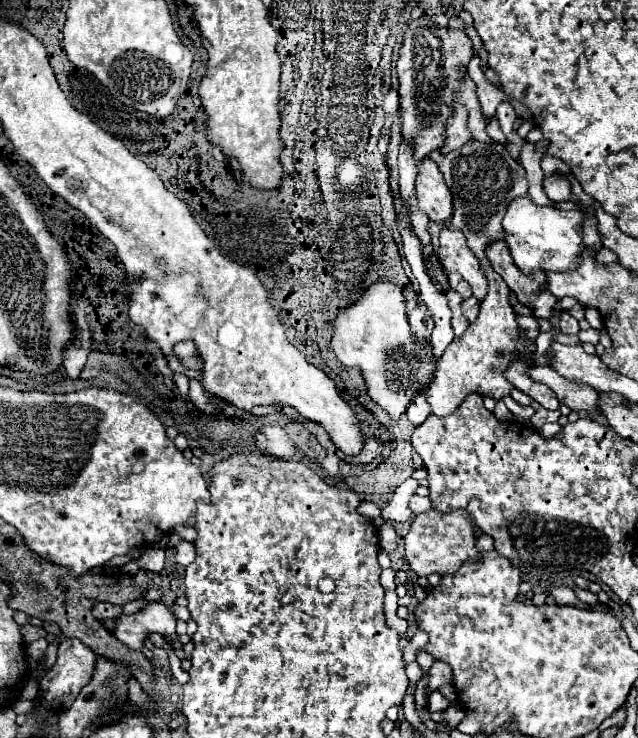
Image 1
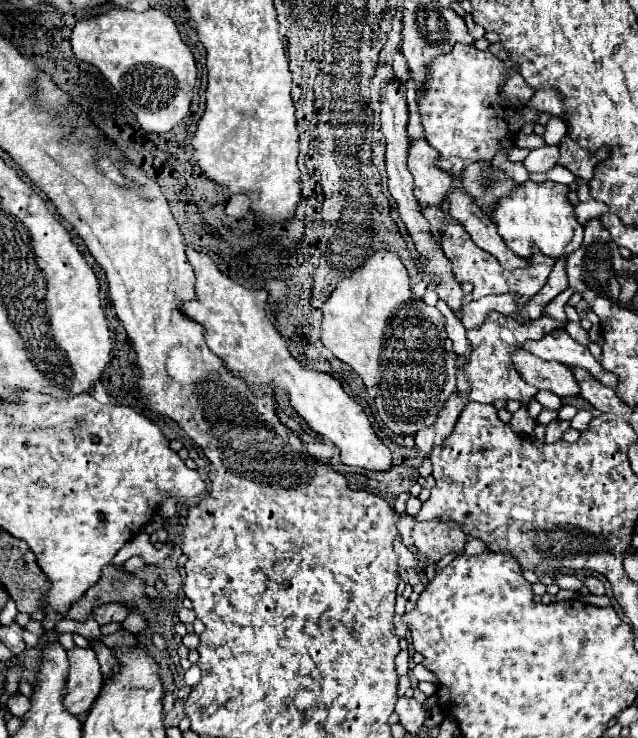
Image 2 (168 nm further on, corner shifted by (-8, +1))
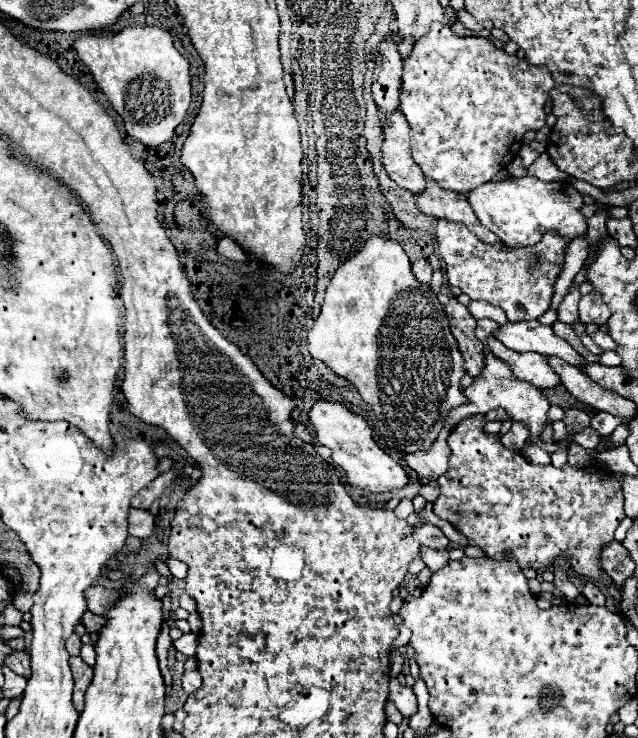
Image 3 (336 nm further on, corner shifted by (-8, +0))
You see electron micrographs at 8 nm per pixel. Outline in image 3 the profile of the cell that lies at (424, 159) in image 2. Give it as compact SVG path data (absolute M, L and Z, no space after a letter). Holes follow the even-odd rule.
M402 112L392 114L384 120L384 144L382 144L382 162L388 170L388 176L402 188L410 190L414 196L424 192L426 178L420 166L412 158L412 132Z

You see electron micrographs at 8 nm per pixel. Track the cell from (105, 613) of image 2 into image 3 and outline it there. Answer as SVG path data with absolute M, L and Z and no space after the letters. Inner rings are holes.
M90 610L82 616L82 624L88 628L88 632L100 632L102 626L106 624L106 616L98 616L98 614L92 614Z

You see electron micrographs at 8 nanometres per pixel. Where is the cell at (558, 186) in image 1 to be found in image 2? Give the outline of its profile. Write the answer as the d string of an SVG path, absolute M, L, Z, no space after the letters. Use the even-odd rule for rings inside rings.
M542 145L540 149L530 151L530 155L524 159L524 167L530 173L546 173L556 163L558 163L558 147L556 145Z

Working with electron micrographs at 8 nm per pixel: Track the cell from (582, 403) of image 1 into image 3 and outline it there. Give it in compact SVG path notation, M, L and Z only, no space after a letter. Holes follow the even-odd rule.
M488 338L488 348L492 350L492 354L500 356L500 360L510 364L510 368L518 380L530 382L536 388L554 388L560 384L558 374L552 370L552 366L546 362L546 358L542 354L514 352L496 338Z

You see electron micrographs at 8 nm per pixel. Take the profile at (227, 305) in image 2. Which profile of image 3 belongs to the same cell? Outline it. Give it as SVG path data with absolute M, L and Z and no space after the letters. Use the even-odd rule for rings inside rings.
M316 400L308 412L308 418L314 428L316 442L336 450L332 458L346 472L350 484L360 486L366 492L388 492L402 488L408 482L408 474L404 472L404 468L398 462L394 462L382 448L376 446L372 438L372 430L360 414L350 412L340 402Z

